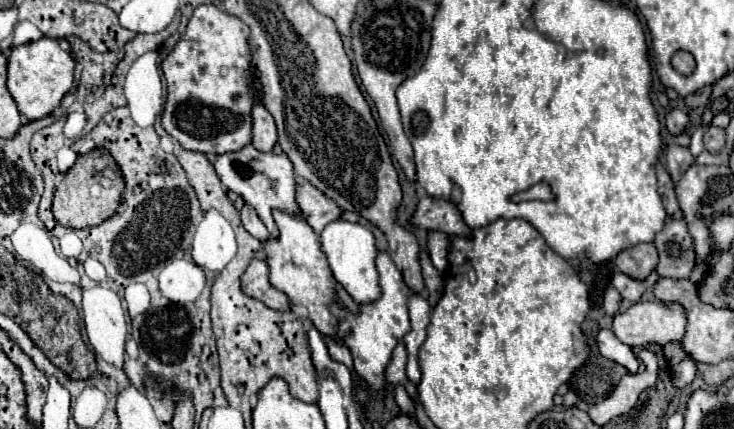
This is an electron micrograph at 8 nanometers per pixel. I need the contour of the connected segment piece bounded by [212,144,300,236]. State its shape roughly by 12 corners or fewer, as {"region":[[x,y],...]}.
{"region":[[252,144],[216,156],[228,190],[258,212],[272,236],[274,208],[300,214],[286,154]]}

